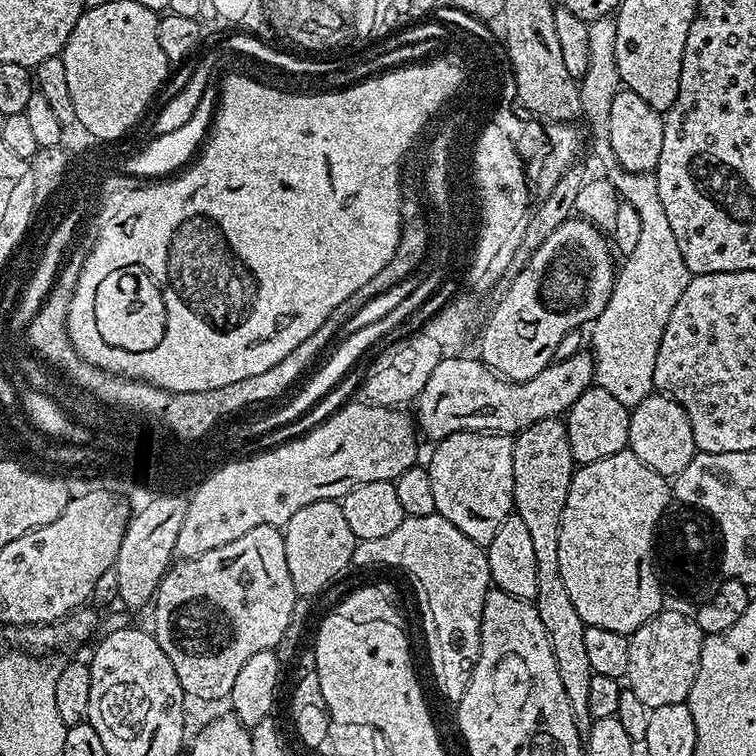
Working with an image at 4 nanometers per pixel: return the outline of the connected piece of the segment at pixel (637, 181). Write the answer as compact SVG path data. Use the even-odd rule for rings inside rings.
M605 18L589 23L590 66L586 66L586 74L578 80L580 111L583 119L592 123L592 152L608 171L605 172L606 179L630 206L634 206L634 210L638 210L642 230L638 233L634 254L627 256L624 264L619 265L616 285L610 294L610 302L606 302L606 310L602 310L602 314L598 314L598 318L590 325L590 351L596 362L595 387L606 390L606 394L618 398L622 406L631 410L638 402L653 395L654 362L658 358L658 346L662 342L666 322L670 322L670 314L674 306L678 306L682 290L686 290L690 273L686 262L682 262L682 250L678 250L678 242L670 230L662 198L658 198L655 175L652 172L626 170L612 153L608 137L608 102L622 88L614 58L614 38L618 38L615 19Z

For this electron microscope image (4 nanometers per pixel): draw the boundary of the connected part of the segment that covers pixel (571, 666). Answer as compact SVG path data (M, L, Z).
M551 416L534 422L534 426L522 429L513 439L512 453L514 515L522 518L522 522L528 527L534 545L534 558L538 562L538 586L534 603L538 610L538 618L542 618L542 626L546 626L548 636L552 640L555 666L570 701L575 725L578 726L580 733L586 734L593 722L587 697L590 691L590 678L594 673L586 655L586 646L582 642L586 626L582 618L578 618L578 610L574 610L570 594L566 594L566 582L562 582L562 569L558 566L558 534L562 510L566 506L566 494L570 494L570 482L574 471L565 421Z

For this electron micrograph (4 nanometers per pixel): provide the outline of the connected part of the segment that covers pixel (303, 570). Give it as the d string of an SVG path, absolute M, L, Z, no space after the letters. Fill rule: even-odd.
M319 500L310 502L310 506L302 506L302 510L298 510L298 514L294 514L294 518L283 525L282 531L286 546L286 566L290 566L290 578L294 582L297 597L319 597L350 568L358 541L346 523L346 514L342 514L339 502Z

